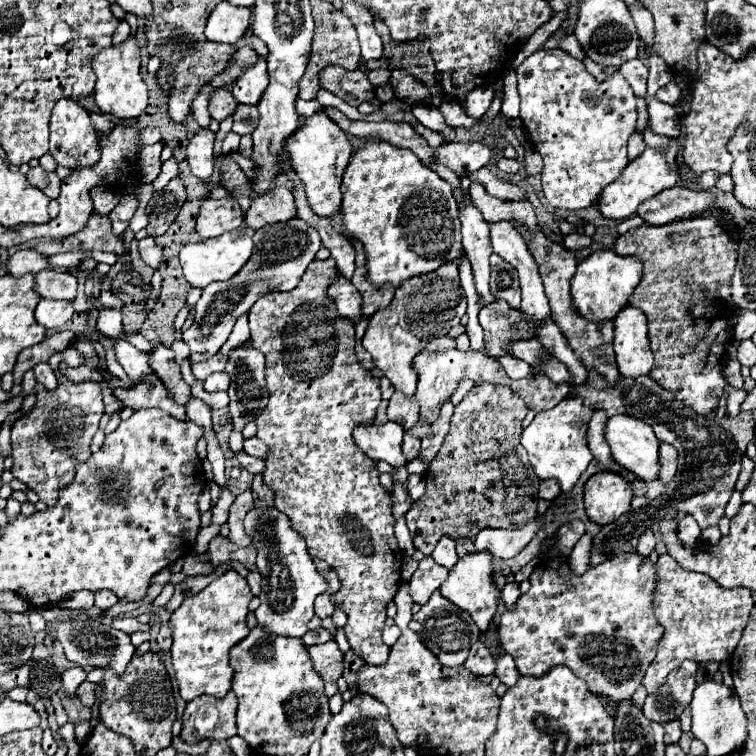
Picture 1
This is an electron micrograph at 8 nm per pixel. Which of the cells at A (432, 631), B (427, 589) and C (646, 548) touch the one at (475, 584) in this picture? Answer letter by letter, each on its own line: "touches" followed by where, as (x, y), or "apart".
A: touches (461, 610)
B: touches (444, 580)
C: apart

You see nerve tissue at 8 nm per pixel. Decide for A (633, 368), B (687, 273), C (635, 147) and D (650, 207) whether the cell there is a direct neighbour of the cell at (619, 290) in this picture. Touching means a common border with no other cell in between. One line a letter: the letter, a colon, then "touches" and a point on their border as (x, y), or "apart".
A: touches (619, 311)
B: touches (642, 269)
C: apart
D: apart

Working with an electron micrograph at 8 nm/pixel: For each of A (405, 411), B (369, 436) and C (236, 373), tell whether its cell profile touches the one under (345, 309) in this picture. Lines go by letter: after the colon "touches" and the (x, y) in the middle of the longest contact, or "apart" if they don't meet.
A: apart
B: apart
C: apart

